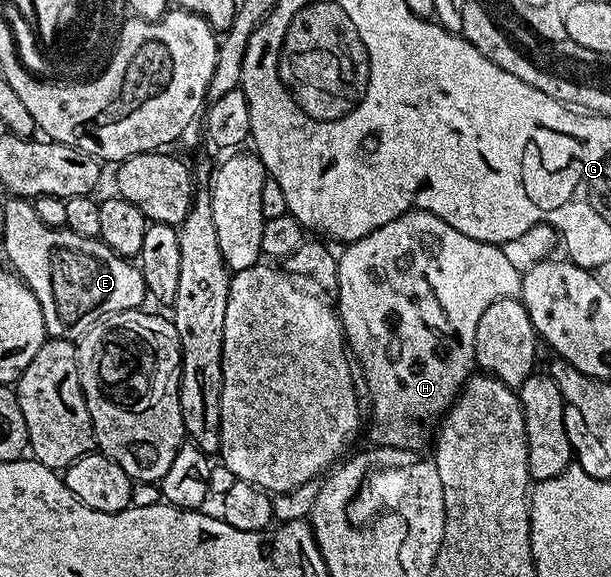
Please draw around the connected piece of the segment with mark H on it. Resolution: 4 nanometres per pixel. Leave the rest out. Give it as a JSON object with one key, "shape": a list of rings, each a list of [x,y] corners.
{"shape":[[[411,211],[392,219],[392,223],[384,223],[376,231],[364,235],[364,239],[347,244],[343,253],[338,257],[338,287],[336,290],[336,312],[342,319],[342,332],[346,334],[346,343],[357,368],[360,377],[366,380],[366,389],[370,392],[370,405],[368,401],[368,417],[374,422],[370,425],[370,437],[375,446],[388,448],[402,448],[413,451],[421,450],[421,445],[426,440],[431,440],[440,418],[446,410],[454,404],[466,382],[470,380],[476,369],[474,360],[474,340],[476,339],[476,322],[466,321],[466,313],[446,313],[446,233],[450,225],[444,223],[431,213]]]}

